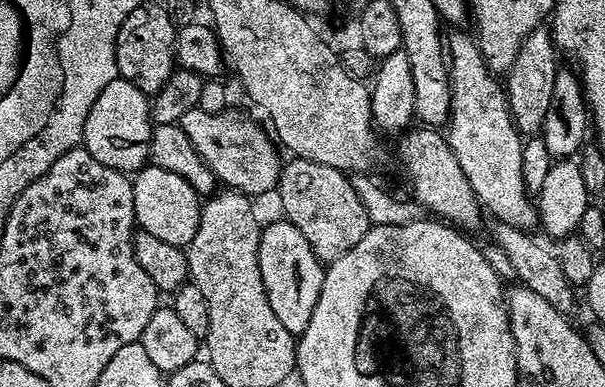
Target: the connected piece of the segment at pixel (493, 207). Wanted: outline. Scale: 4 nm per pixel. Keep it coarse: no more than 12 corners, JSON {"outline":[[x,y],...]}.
{"outline":[[447,34],[446,136],[485,214],[535,230],[524,141],[468,34]]}

